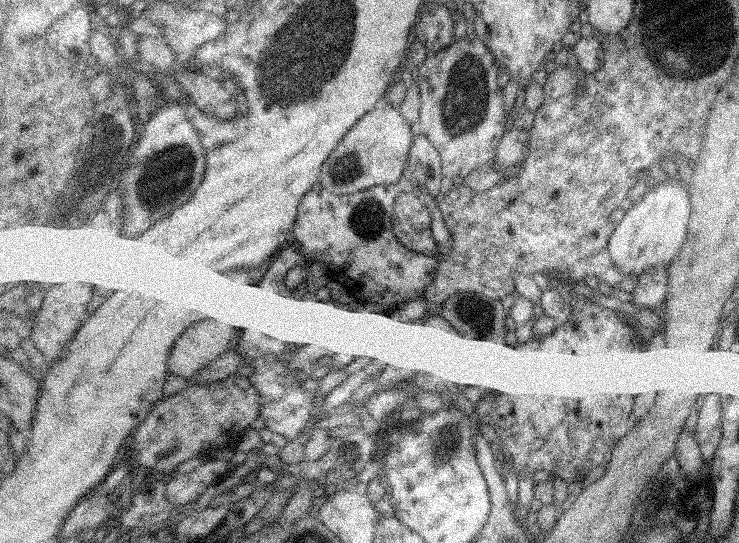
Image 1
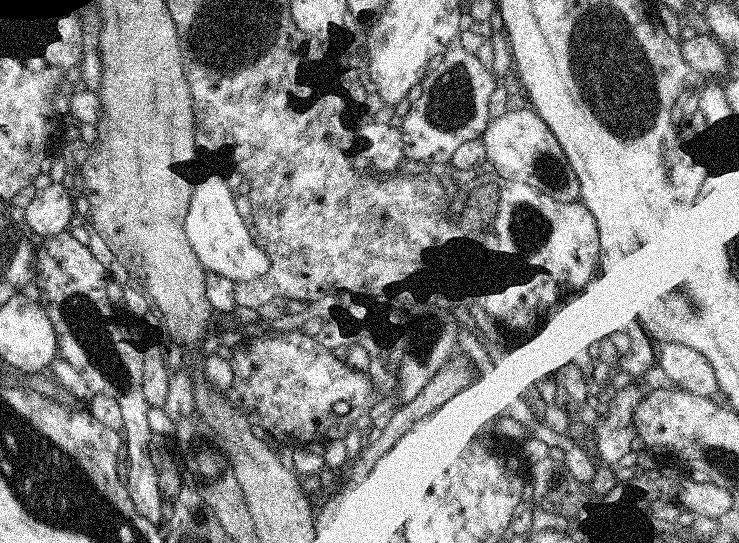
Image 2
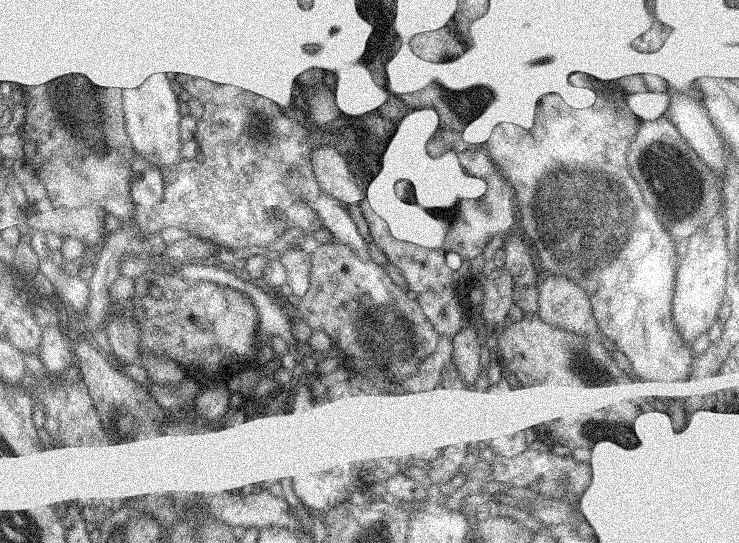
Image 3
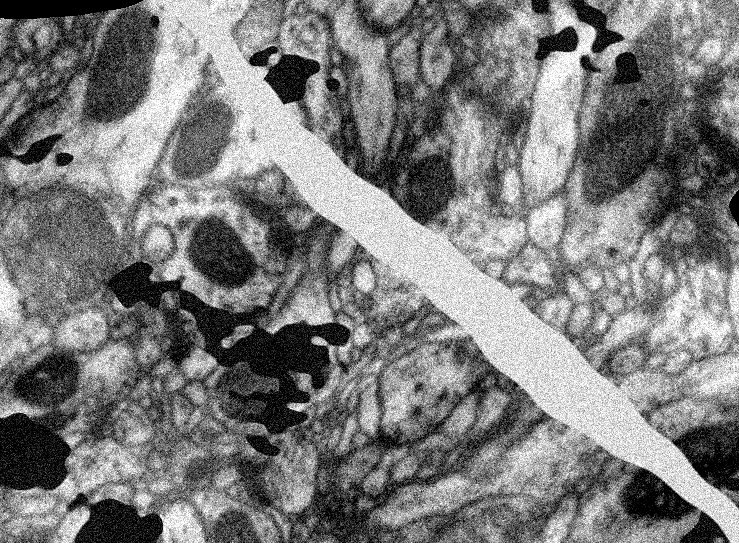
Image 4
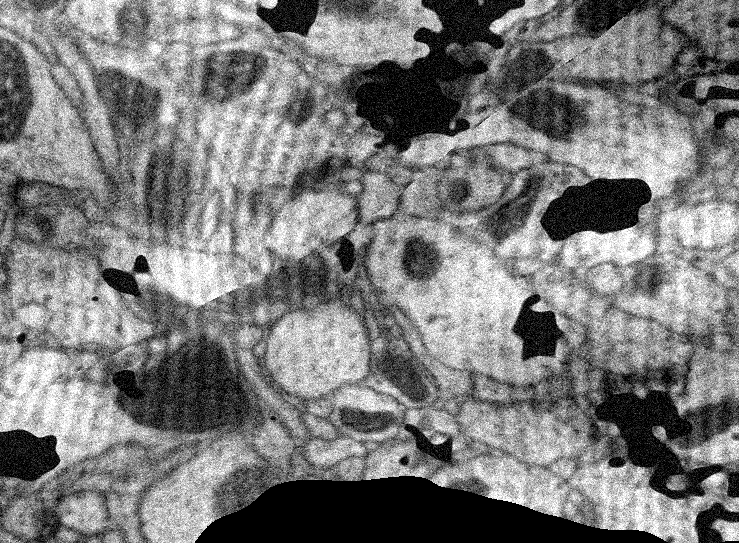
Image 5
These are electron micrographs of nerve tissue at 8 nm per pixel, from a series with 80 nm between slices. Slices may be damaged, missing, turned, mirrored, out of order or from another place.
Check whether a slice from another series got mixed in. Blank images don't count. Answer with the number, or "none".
5

